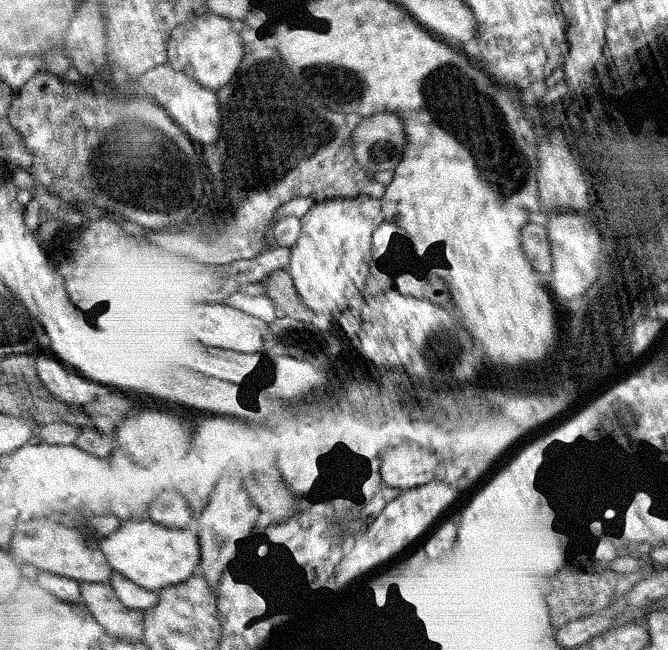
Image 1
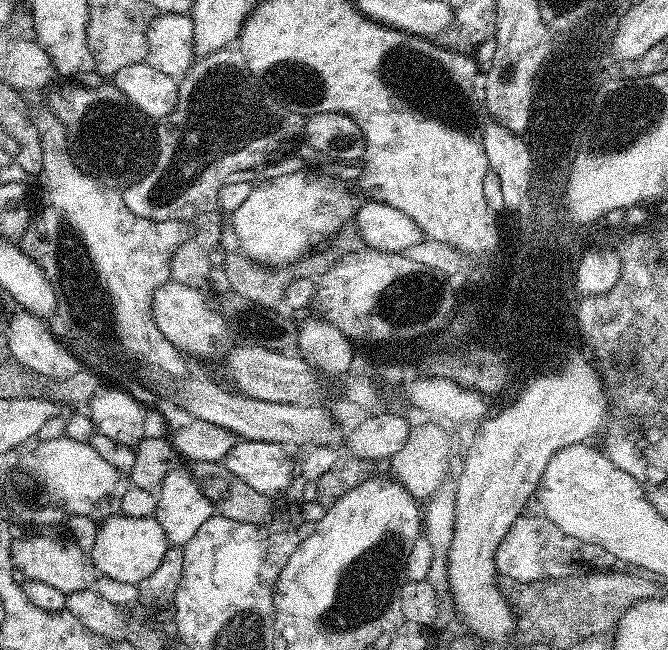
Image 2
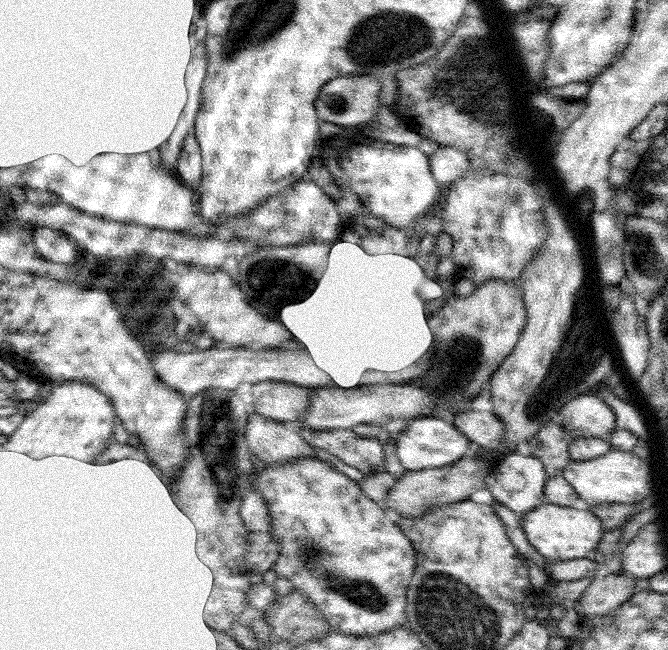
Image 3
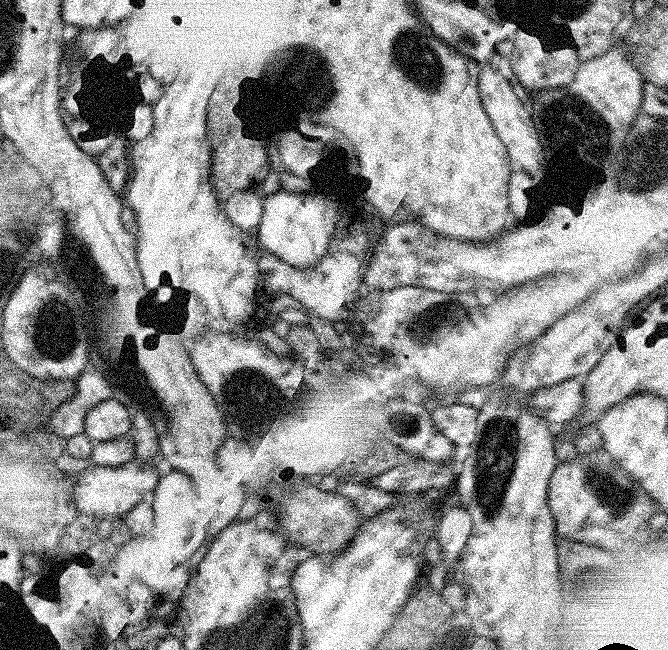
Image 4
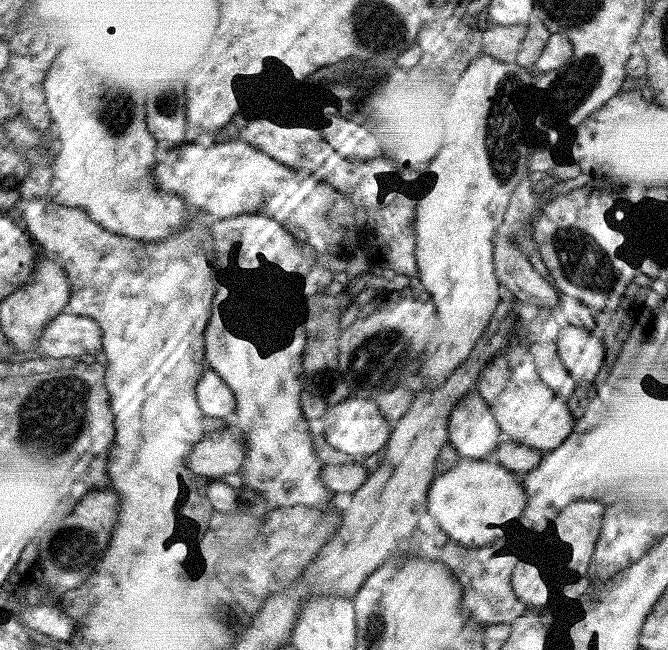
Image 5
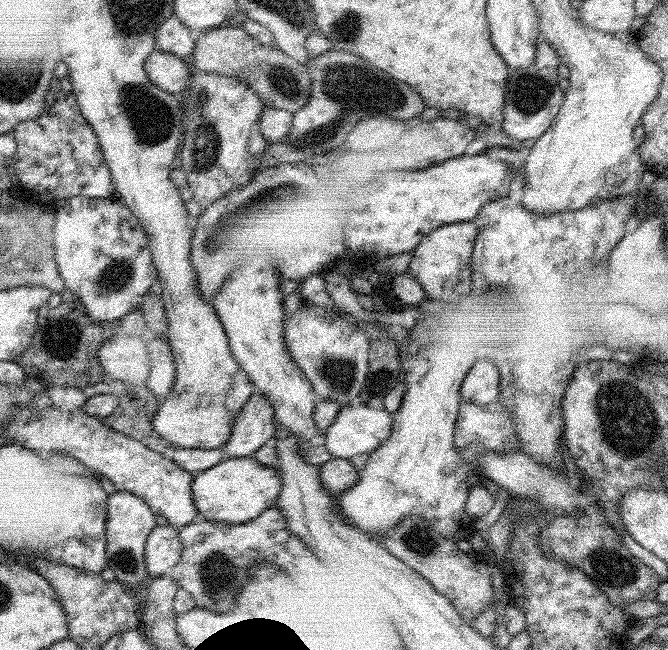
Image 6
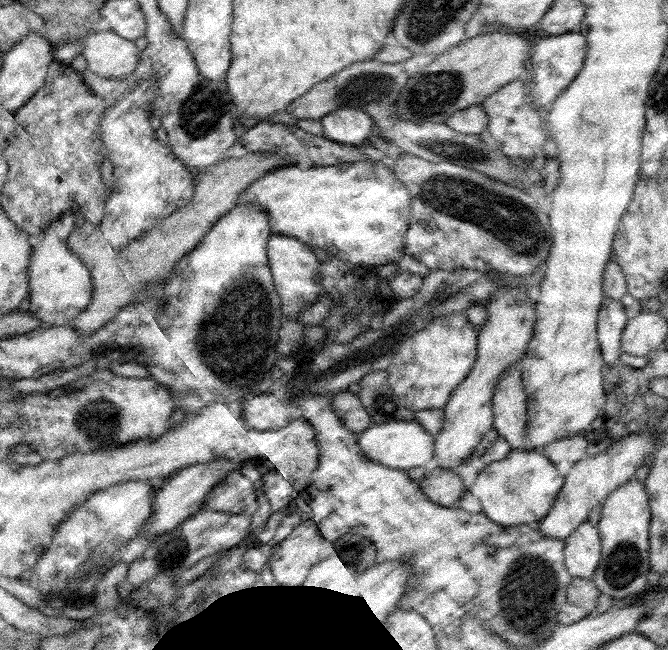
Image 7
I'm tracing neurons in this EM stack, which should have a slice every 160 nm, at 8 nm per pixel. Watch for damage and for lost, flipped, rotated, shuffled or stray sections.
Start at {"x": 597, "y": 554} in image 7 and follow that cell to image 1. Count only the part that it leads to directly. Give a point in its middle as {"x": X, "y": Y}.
{"x": 100, "y": 599}

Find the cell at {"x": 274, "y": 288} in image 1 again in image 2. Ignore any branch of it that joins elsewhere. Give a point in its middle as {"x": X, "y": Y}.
{"x": 244, "y": 278}

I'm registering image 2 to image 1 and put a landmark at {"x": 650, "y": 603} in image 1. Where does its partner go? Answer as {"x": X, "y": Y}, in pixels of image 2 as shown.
{"x": 629, "y": 602}

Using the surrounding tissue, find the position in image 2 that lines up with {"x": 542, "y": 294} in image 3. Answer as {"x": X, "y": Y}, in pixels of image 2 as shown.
{"x": 148, "y": 304}

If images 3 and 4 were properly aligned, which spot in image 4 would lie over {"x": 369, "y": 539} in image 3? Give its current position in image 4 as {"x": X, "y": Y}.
{"x": 346, "y": 557}

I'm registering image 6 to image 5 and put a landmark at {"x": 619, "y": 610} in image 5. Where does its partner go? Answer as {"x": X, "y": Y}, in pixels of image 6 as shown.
{"x": 77, "y": 596}

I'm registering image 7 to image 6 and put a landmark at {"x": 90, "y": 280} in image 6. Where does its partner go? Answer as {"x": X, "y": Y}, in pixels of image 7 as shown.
{"x": 667, "y": 266}

